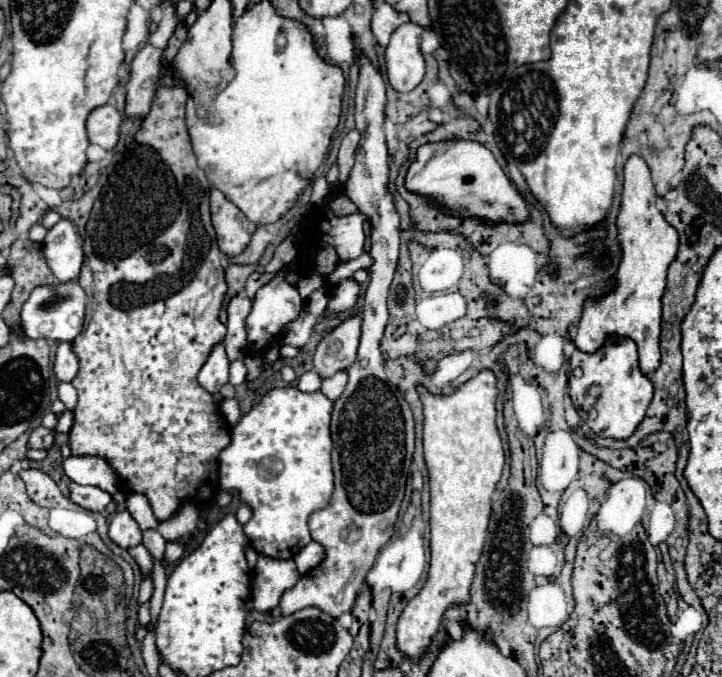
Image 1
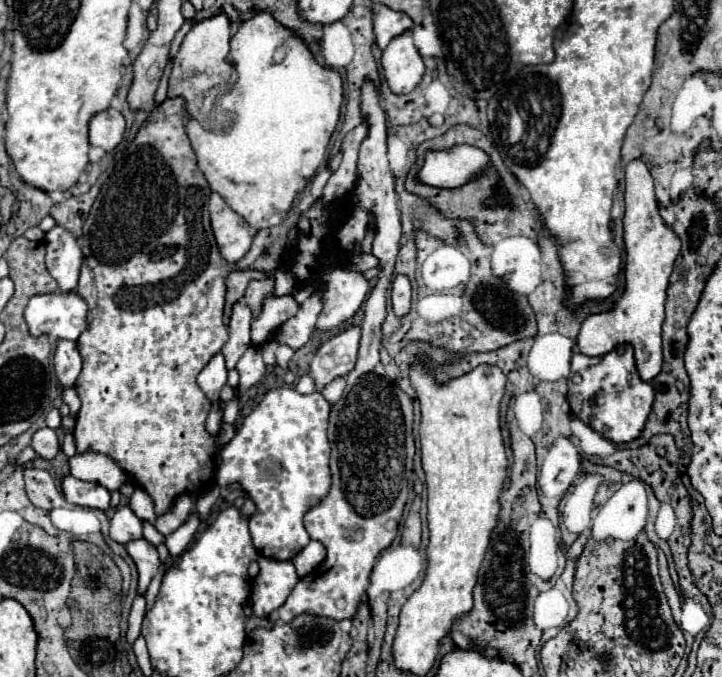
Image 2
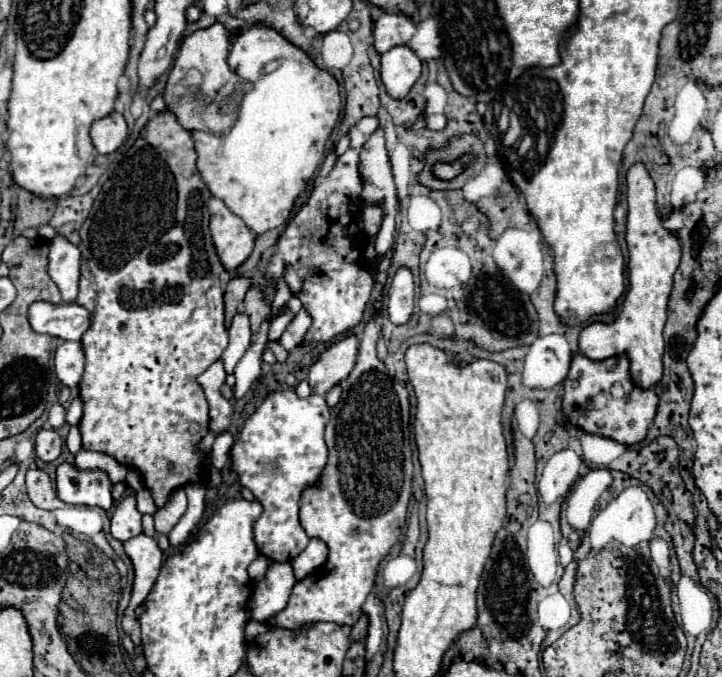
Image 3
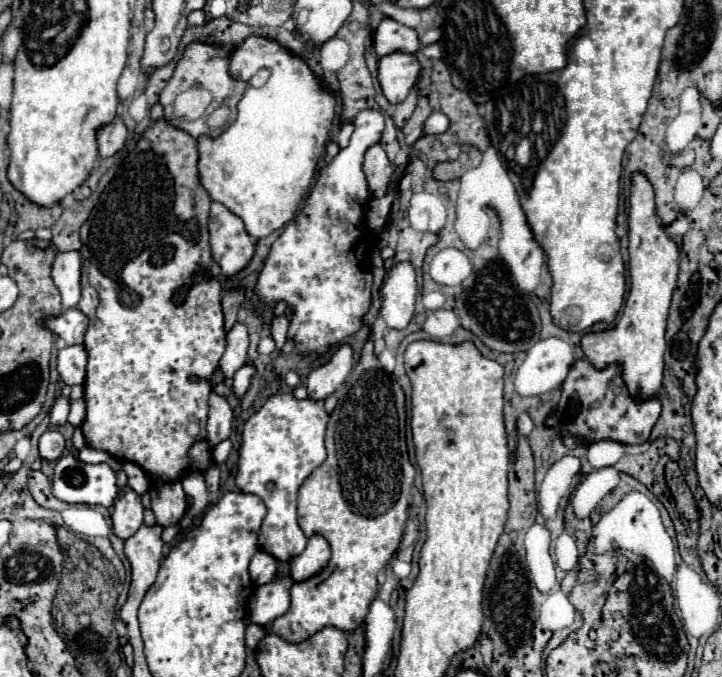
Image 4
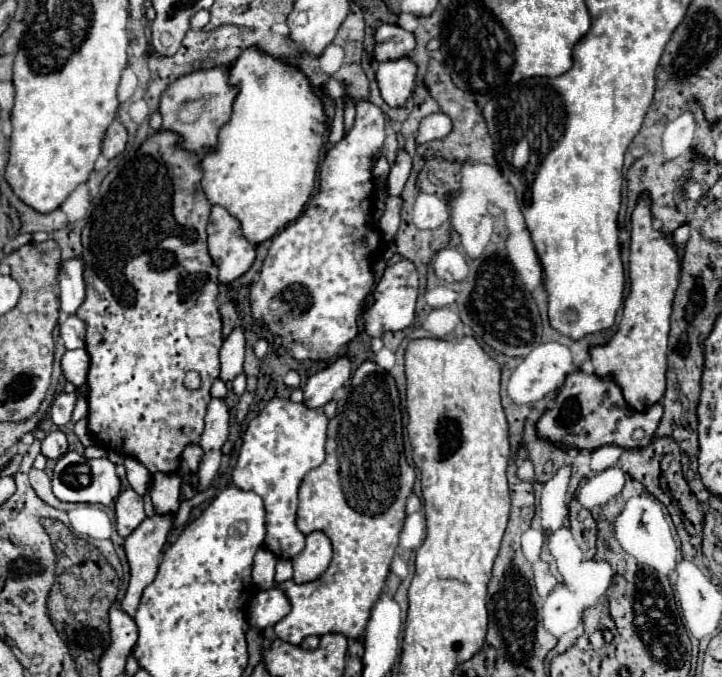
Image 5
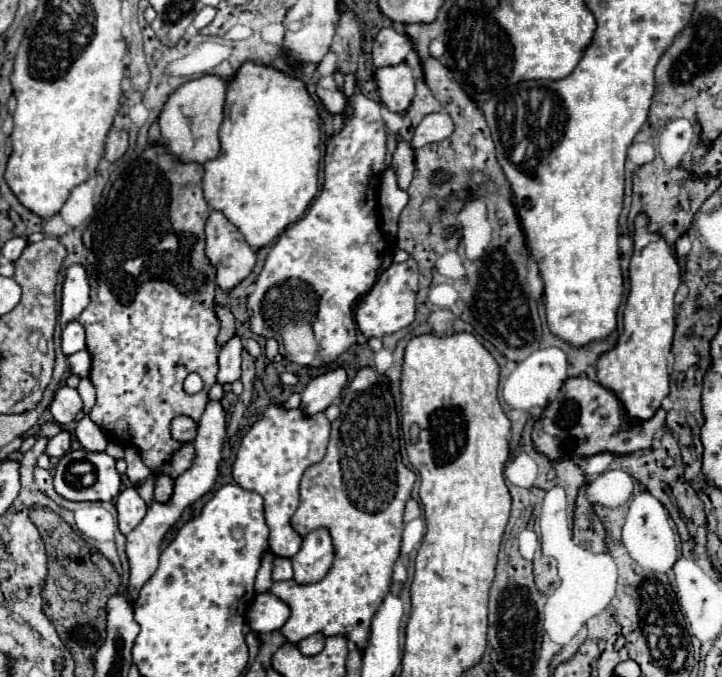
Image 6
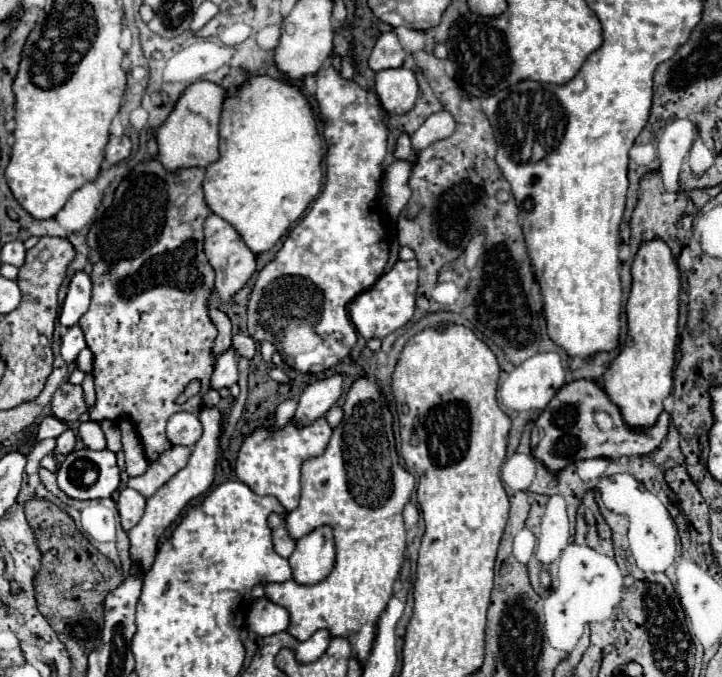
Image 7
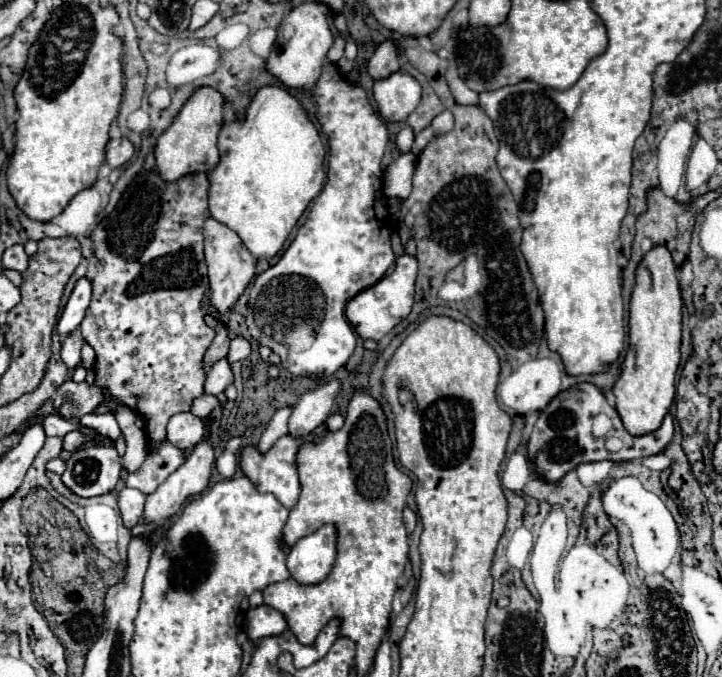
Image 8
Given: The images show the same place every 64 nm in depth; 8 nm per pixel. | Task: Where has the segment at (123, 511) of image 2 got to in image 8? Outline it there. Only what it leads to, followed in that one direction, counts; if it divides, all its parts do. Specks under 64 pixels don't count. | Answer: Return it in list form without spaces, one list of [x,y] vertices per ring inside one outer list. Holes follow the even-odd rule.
[[[124,486],[118,492],[118,506],[120,506],[120,514],[122,514],[126,528],[132,528],[140,520],[144,512],[144,500],[146,496],[140,490],[134,490],[128,486]]]

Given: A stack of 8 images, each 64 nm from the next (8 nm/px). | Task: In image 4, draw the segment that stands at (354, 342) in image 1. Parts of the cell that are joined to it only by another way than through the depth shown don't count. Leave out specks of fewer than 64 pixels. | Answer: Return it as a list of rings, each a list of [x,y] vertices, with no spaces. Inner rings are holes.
[[[340,344],[330,360],[326,364],[322,364],[320,368],[314,368],[308,374],[306,380],[306,388],[308,388],[308,396],[314,400],[324,400],[326,396],[330,396],[350,374],[354,366],[354,350],[350,344]]]

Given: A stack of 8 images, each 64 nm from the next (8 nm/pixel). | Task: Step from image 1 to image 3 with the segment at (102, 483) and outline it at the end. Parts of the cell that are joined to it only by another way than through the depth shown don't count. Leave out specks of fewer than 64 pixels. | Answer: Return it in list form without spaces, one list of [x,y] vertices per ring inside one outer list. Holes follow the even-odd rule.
[[[80,450],[76,456],[74,456],[74,466],[78,470],[100,470],[100,472],[106,472],[110,476],[110,482],[112,484],[118,484],[118,482],[124,482],[124,476],[126,476],[126,466],[118,464],[112,456],[108,454],[102,454],[102,452],[92,452],[92,450]]]

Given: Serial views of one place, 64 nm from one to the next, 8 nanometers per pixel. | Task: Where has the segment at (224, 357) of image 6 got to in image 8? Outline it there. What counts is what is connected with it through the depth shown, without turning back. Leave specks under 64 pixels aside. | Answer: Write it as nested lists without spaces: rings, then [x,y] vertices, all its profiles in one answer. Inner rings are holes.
[[[228,358],[218,360],[210,370],[208,370],[208,378],[204,384],[206,394],[220,394],[226,390],[226,386],[230,386],[234,382],[234,374],[232,374],[232,364]]]

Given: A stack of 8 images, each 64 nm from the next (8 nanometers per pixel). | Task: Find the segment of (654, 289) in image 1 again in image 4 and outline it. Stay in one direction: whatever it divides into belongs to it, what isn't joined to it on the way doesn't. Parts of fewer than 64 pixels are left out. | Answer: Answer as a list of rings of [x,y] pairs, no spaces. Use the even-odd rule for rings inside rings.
[[[634,176],[634,184],[630,186],[628,228],[630,286],[624,302],[624,314],[612,330],[588,332],[582,336],[580,344],[584,356],[596,368],[604,368],[612,362],[622,364],[622,376],[630,394],[638,400],[646,400],[662,386],[666,348],[664,332],[680,260],[678,244],[664,232],[662,224],[658,224],[658,216],[654,216],[654,188],[650,188],[650,180],[646,180],[646,176]]]

